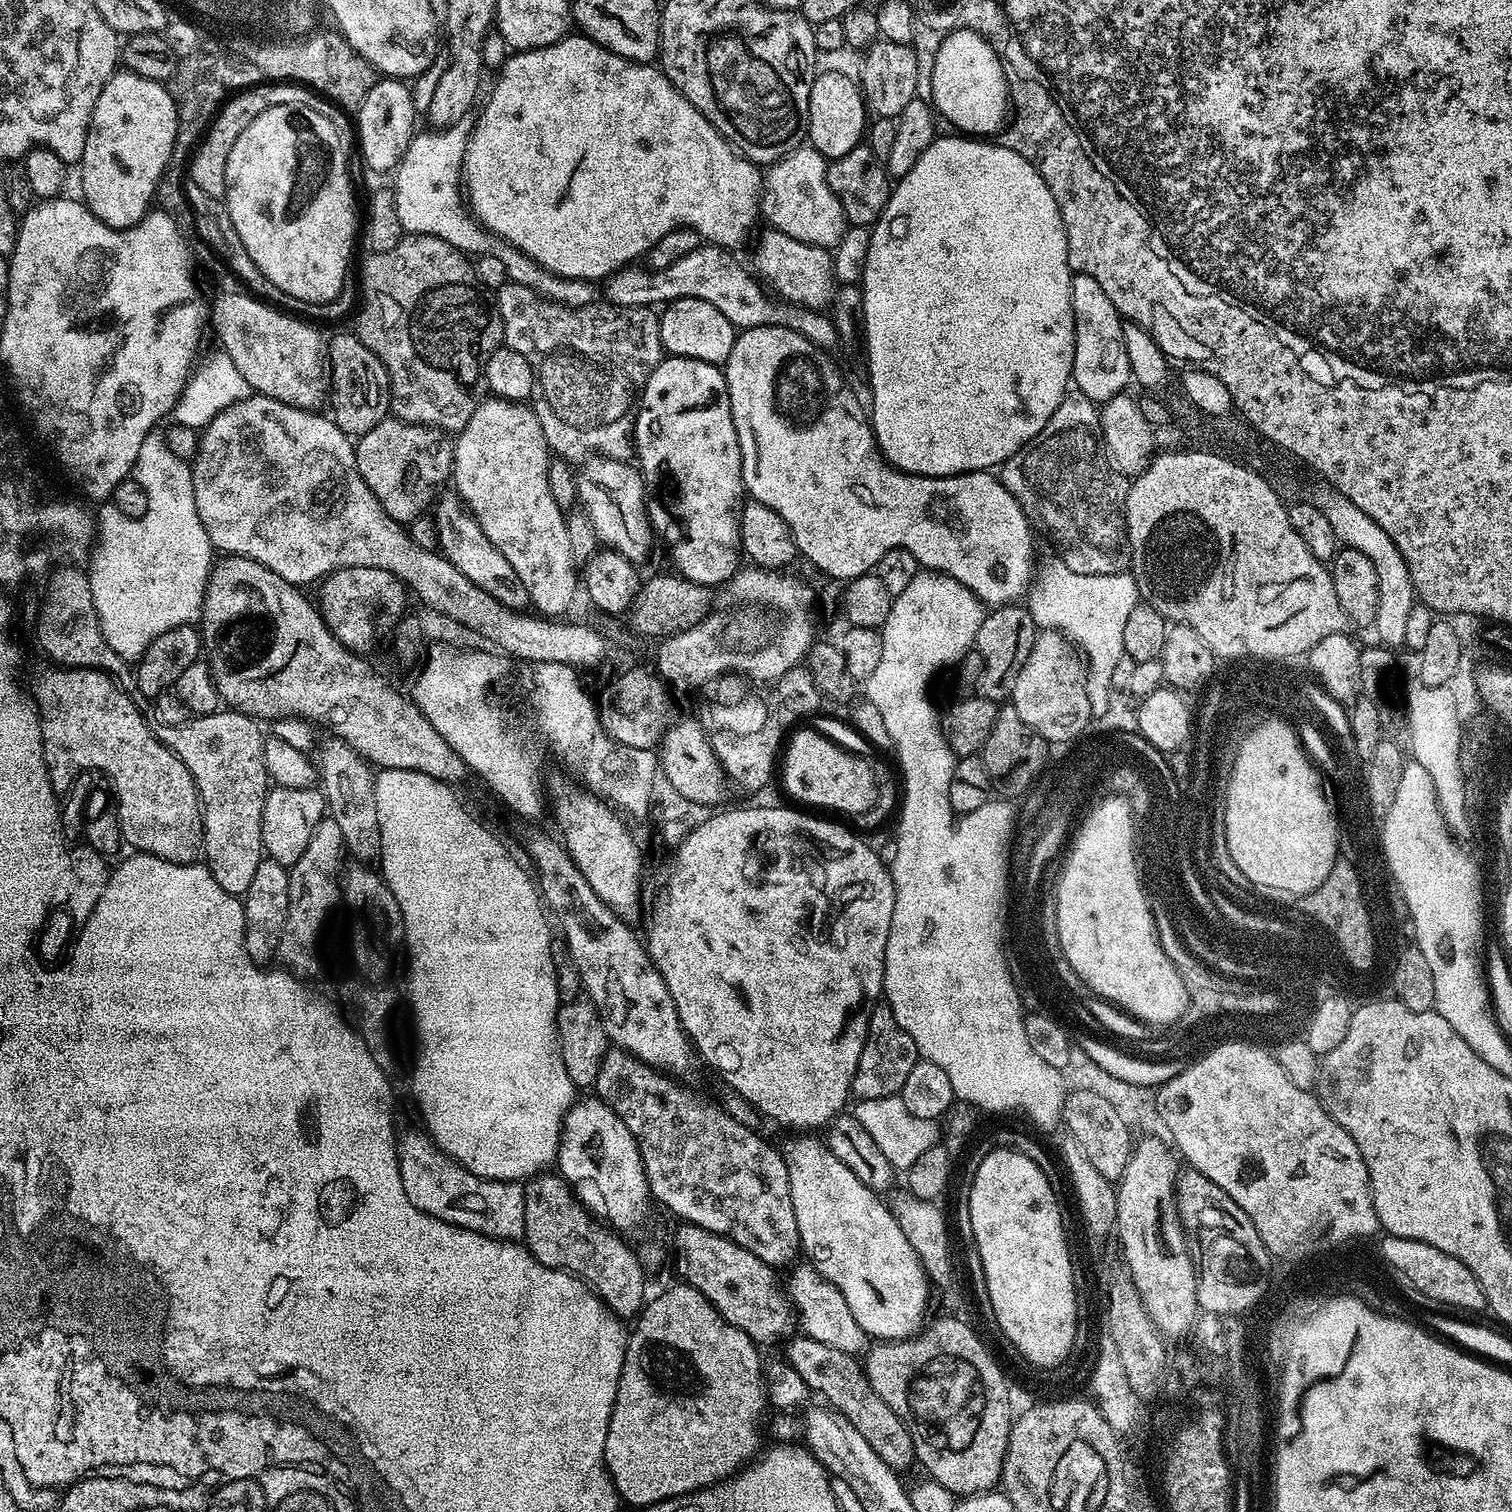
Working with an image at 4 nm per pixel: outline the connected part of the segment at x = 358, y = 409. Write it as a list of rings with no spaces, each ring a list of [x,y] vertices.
[[[351,331],[340,332],[328,340],[330,368],[332,370],[332,388],[330,395],[330,418],[349,438],[359,438],[374,430],[378,422],[389,419],[392,407],[392,385],[388,382],[386,366]]]

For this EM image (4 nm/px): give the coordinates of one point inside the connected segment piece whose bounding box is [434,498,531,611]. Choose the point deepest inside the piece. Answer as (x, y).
(460, 539)

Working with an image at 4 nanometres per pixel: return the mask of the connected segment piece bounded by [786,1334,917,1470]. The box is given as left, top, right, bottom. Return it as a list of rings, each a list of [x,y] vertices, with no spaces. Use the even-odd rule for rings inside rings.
[[[805,1334],[787,1341],[786,1348],[787,1362],[794,1366],[794,1370],[798,1370],[802,1382],[806,1382],[810,1390],[816,1391],[817,1388],[828,1399],[825,1401],[842,1413],[852,1423],[854,1430],[858,1430],[858,1434],[862,1434],[862,1438],[870,1442],[870,1446],[874,1446],[874,1454],[878,1454],[878,1458],[882,1458],[886,1466],[902,1470],[917,1463],[908,1427],[902,1422],[902,1418],[898,1418],[898,1414],[894,1414],[894,1410],[890,1410],[890,1406],[886,1406],[886,1402],[882,1402],[882,1398],[878,1398],[878,1394],[874,1394],[874,1386],[870,1386],[868,1375],[864,1373],[861,1361],[855,1355],[842,1353]]]

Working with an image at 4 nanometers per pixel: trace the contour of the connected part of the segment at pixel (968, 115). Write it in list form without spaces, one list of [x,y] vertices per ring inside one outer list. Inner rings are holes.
[[[959,28],[943,37],[936,49],[928,83],[935,111],[956,126],[957,131],[970,136],[987,136],[995,135],[1005,125],[1010,112],[1010,93],[1004,65],[980,33]]]

